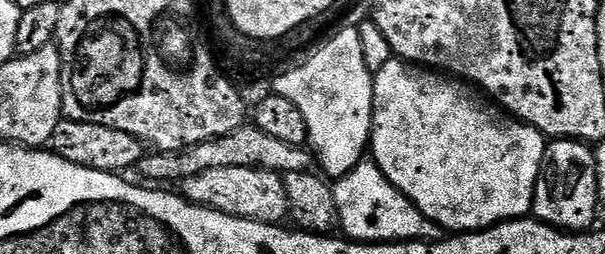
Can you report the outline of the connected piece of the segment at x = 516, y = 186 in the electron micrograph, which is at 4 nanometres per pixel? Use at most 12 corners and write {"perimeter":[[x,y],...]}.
{"perimeter":[[377,71],[373,161],[437,225],[527,217],[537,126],[465,81]]}

